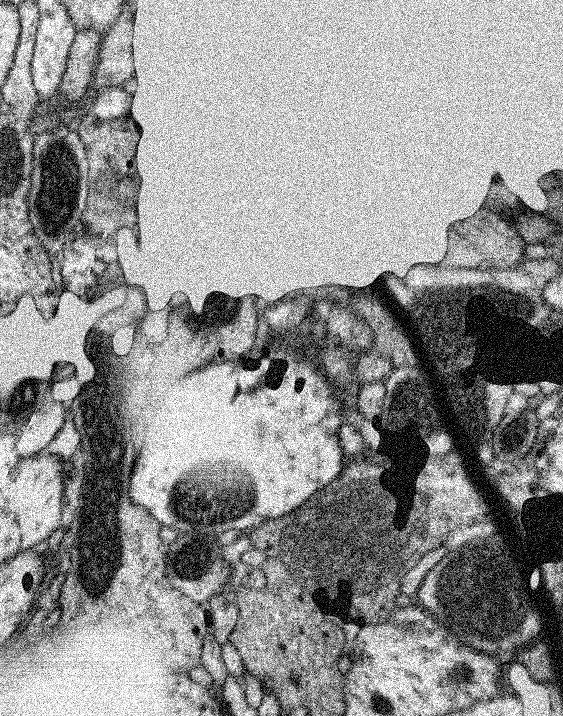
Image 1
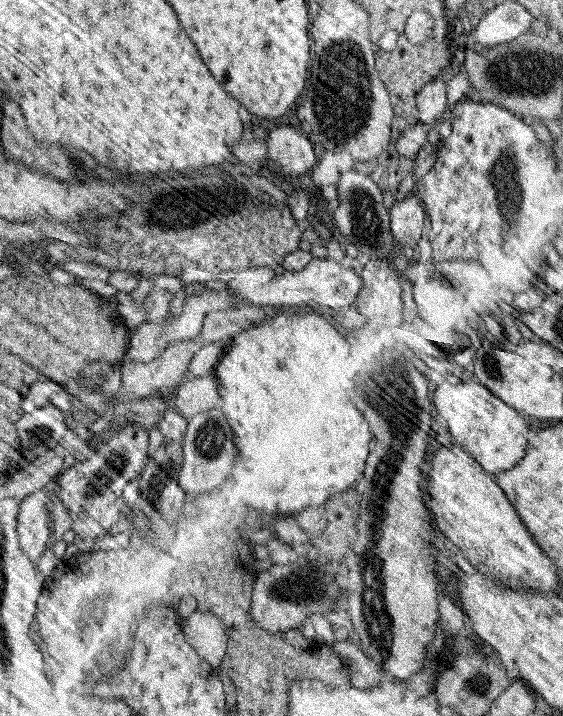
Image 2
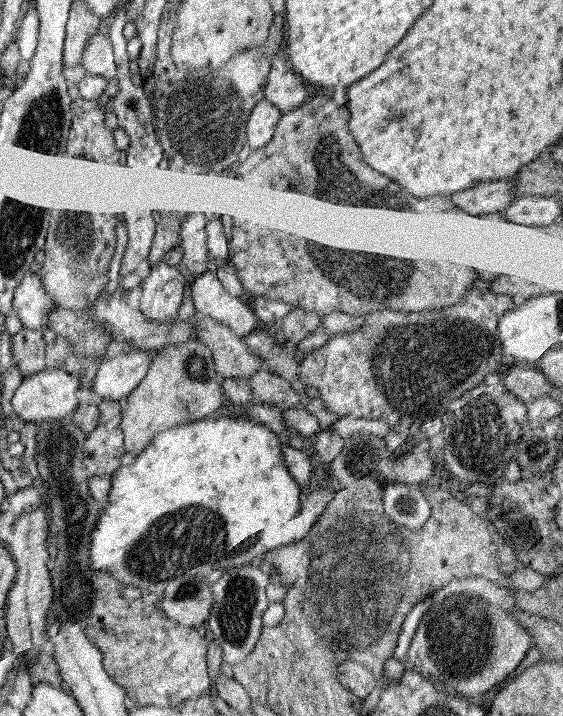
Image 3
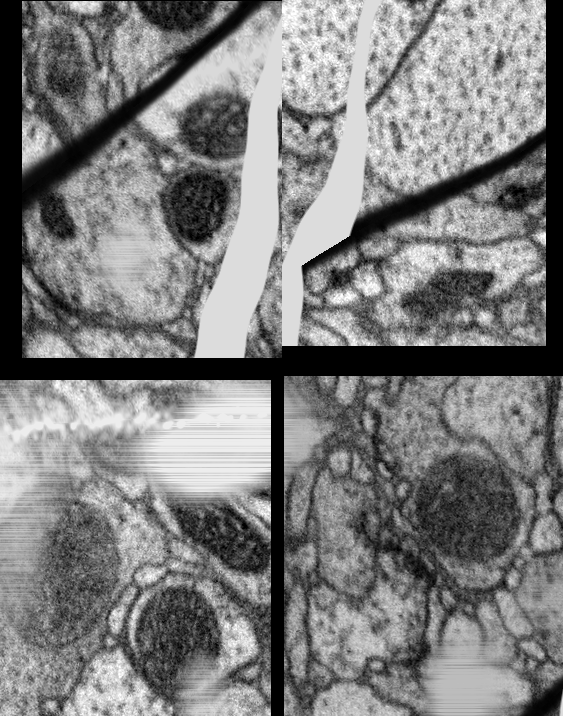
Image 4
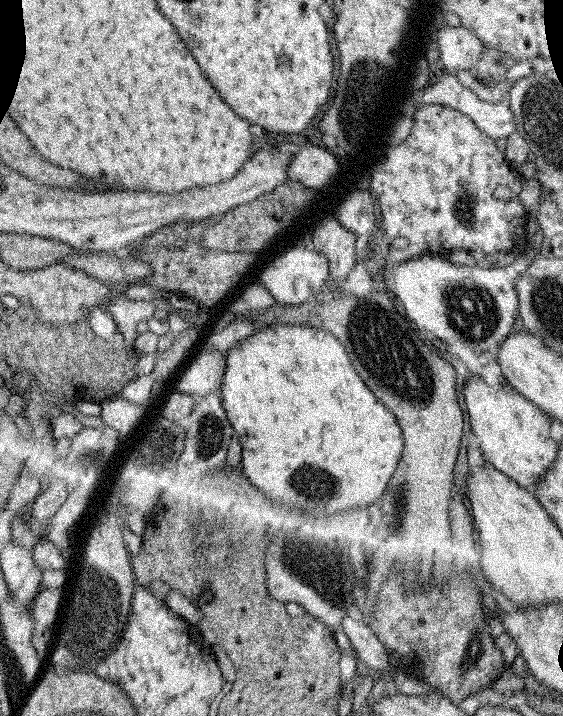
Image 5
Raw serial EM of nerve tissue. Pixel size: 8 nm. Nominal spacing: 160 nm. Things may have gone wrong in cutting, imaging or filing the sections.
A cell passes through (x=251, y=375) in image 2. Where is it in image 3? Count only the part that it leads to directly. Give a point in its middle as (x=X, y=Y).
(x=202, y=496)

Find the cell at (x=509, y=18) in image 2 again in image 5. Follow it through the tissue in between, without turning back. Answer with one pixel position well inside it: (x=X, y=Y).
(x=460, y=47)

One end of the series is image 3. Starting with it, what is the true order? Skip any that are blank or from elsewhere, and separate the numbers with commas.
3, 1, 4, 5, 2

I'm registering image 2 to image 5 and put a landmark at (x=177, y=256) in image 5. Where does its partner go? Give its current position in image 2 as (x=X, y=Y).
(x=179, y=245)

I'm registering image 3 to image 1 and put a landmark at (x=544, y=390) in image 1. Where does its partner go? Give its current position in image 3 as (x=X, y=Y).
(x=561, y=413)

